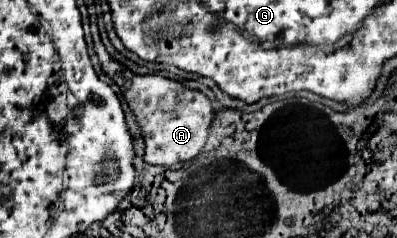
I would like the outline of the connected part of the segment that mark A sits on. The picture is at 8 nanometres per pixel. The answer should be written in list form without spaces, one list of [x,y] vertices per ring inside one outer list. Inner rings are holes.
[[[95,46],[95,52],[99,56],[103,72],[115,80],[115,84],[121,88],[121,94],[125,96],[129,108],[137,116],[137,122],[139,122],[139,128],[141,128],[141,134],[145,140],[143,160],[169,168],[179,162],[197,158],[209,138],[211,126],[217,116],[213,112],[211,100],[203,92],[187,90],[187,88],[183,88],[175,94],[165,94],[165,92],[173,92],[173,90],[163,90],[163,76],[133,74],[121,62],[111,58],[109,52],[105,50],[105,46]]]

